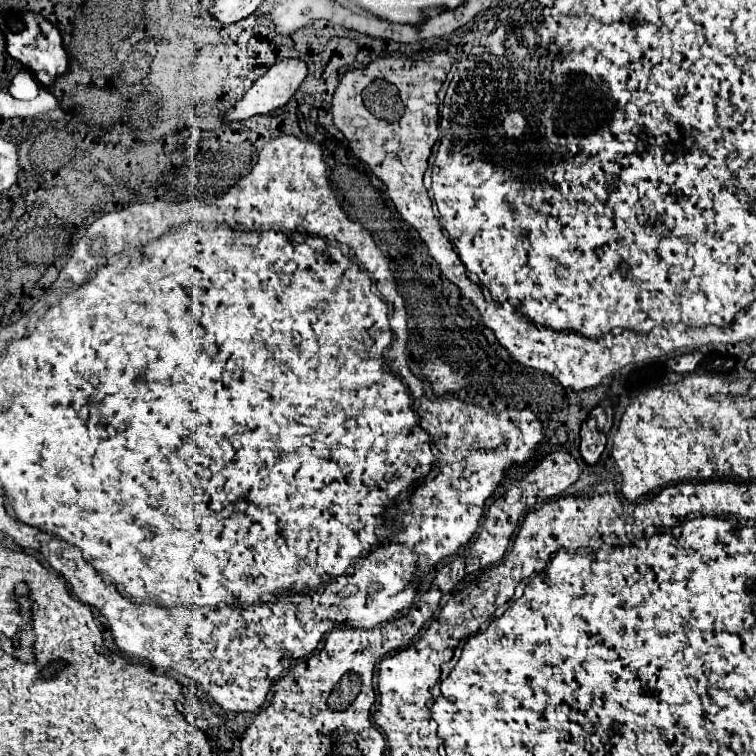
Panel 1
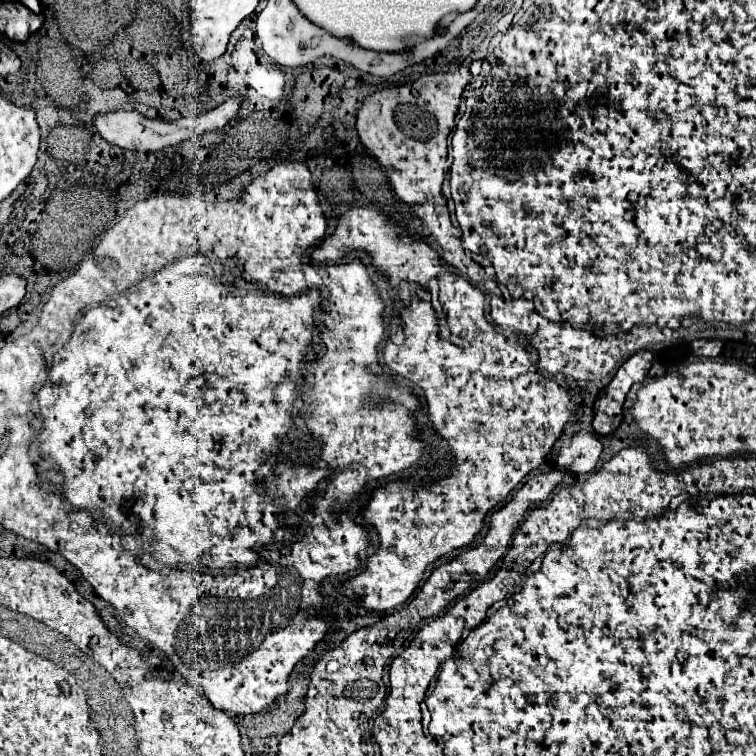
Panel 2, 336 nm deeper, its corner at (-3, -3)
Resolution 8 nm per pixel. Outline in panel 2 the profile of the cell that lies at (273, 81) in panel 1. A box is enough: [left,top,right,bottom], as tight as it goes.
[93,96,245,152]

